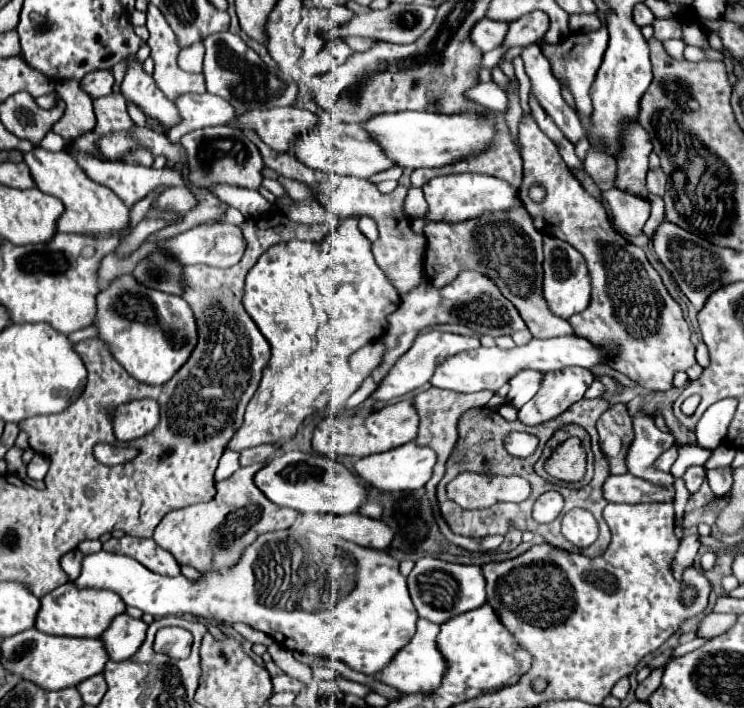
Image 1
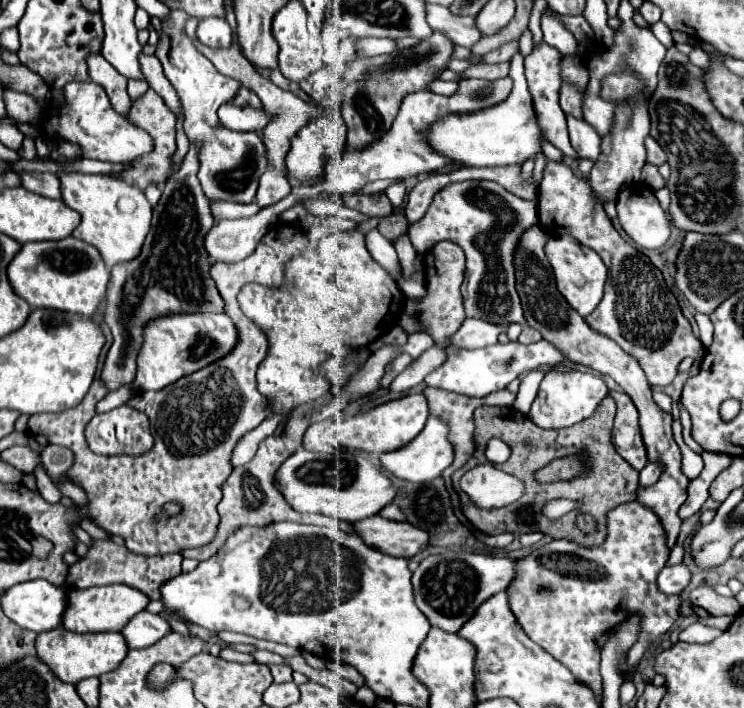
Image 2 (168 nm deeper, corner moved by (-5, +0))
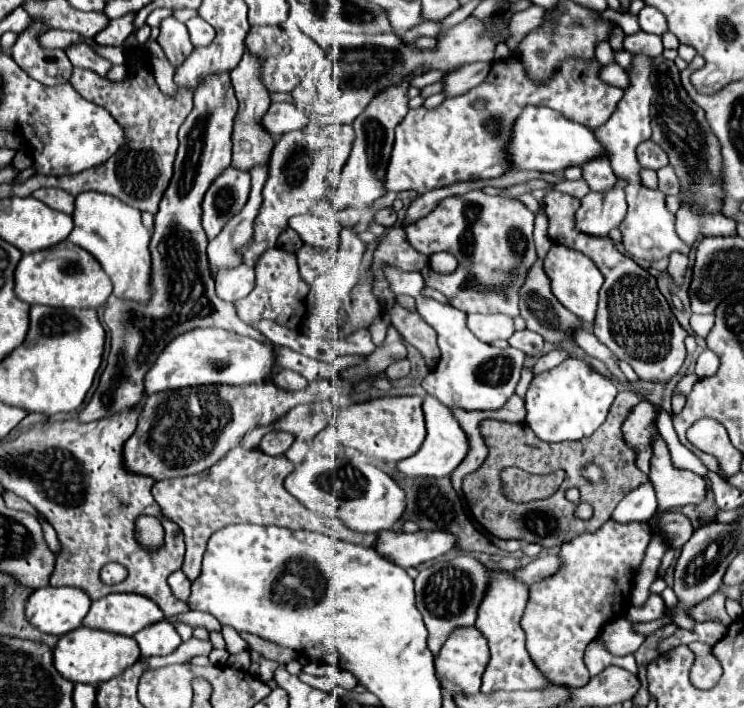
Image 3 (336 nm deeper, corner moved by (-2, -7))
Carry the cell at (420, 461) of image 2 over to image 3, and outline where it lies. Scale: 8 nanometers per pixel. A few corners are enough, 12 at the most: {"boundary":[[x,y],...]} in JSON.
{"boundary":[[425,396],[427,438],[397,468],[449,476],[469,454],[457,418]]}

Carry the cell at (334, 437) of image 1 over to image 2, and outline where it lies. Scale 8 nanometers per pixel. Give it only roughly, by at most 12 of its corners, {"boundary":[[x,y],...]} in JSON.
{"boundary":[[422,393],[330,427],[330,443],[388,453],[428,419]]}

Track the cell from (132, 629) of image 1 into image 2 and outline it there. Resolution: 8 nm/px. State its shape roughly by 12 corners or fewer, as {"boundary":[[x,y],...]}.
{"boundary":[[140,611],[122,629],[128,649],[156,643],[170,625]]}

